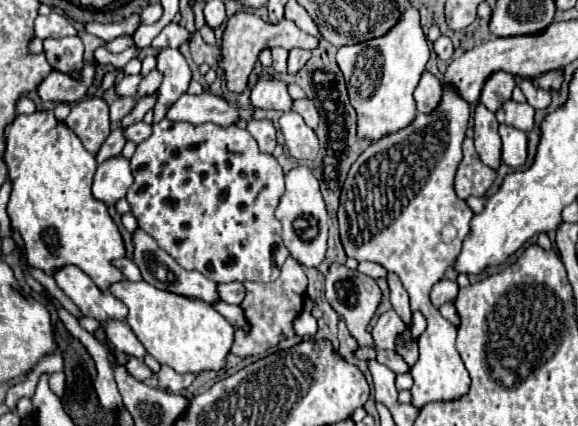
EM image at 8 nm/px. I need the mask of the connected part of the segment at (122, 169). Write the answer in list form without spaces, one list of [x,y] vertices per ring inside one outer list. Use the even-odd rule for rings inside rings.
[[[118,155],[118,157],[106,159],[104,163],[98,165],[96,175],[94,175],[92,193],[96,199],[104,201],[110,207],[126,195],[132,181],[134,179],[132,179],[132,171],[130,171],[130,161],[124,159],[122,155]]]

